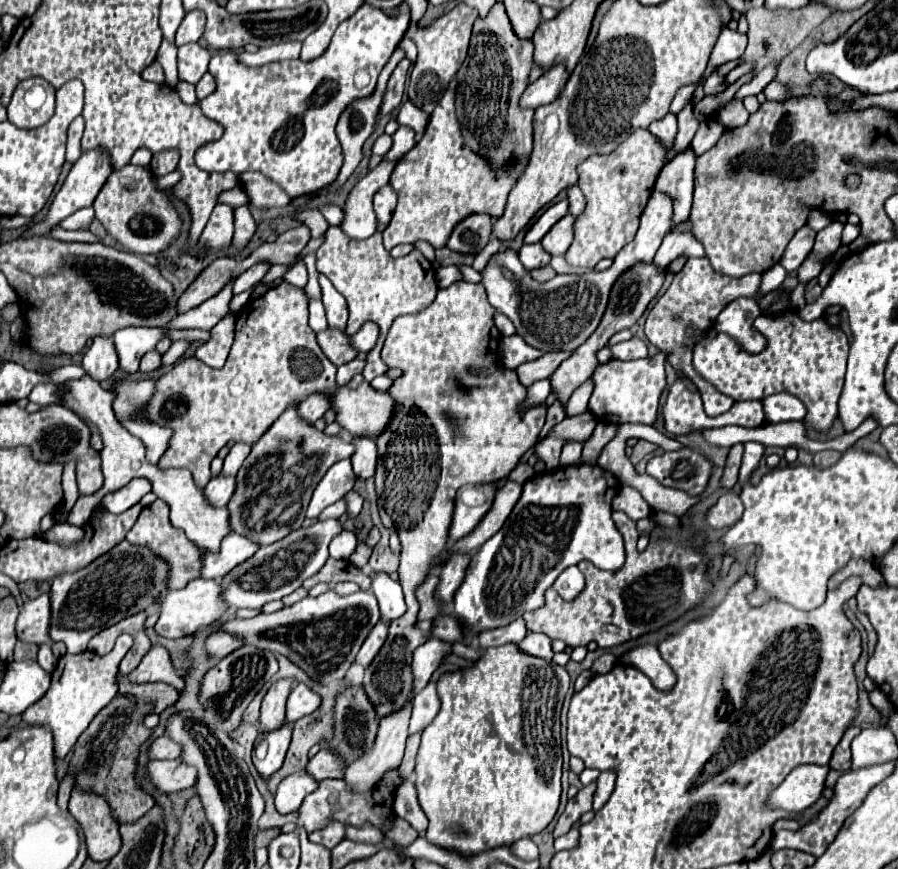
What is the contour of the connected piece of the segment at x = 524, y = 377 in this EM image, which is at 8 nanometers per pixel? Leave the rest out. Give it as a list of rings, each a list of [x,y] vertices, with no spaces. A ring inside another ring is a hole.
[[[547,352],[541,358],[533,360],[533,362],[525,362],[516,369],[519,382],[523,386],[531,386],[535,380],[543,380],[549,378],[563,360],[567,360],[571,356],[571,352]]]

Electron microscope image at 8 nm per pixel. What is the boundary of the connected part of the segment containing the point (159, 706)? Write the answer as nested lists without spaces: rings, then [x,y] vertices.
[[[119,682],[121,694],[133,694],[139,704],[151,702],[155,704],[155,712],[161,714],[165,708],[173,706],[179,700],[179,692],[171,685],[163,682],[151,683],[151,685],[133,684],[133,682]]]

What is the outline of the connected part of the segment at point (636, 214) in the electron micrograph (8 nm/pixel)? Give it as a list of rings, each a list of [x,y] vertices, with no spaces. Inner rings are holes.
[[[639,128],[625,142],[621,142],[615,152],[603,156],[595,154],[577,168],[577,184],[587,198],[587,208],[575,222],[575,240],[565,254],[571,266],[593,270],[599,260],[615,258],[617,252],[633,240],[639,228],[641,212],[645,210],[653,184],[665,164],[663,156],[665,150],[657,144],[657,138]]]

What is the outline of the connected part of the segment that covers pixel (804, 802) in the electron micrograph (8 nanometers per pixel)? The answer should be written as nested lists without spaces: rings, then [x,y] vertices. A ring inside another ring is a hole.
[[[805,764],[789,772],[781,786],[771,794],[769,804],[789,812],[801,812],[815,804],[825,788],[825,778],[830,770],[828,765]]]

